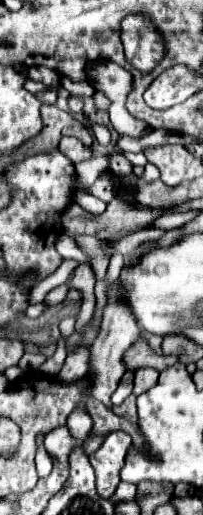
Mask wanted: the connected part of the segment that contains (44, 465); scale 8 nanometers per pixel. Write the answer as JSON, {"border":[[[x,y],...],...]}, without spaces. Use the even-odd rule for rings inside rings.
{"border":[[[38,435],[36,444],[38,447],[38,455],[35,456],[35,467],[38,477],[48,477],[52,471],[52,461],[48,459],[48,453],[44,447],[44,435]]]}

